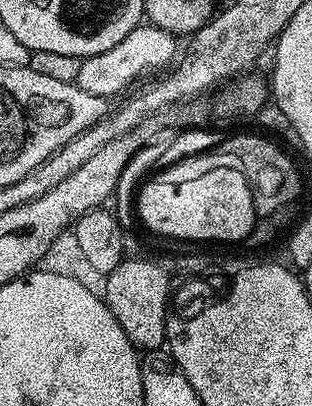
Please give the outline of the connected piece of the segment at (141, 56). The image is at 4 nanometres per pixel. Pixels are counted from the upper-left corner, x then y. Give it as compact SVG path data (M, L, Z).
M140 24L135 30L128 32L128 36L124 36L124 40L120 40L120 44L108 48L108 52L100 52L96 56L82 59L80 76L76 85L84 92L88 92L88 96L113 99L113 94L118 94L121 90L126 89L129 91L131 89L129 86L137 78L142 78L145 74L153 75L155 72L165 71L179 53L178 42L179 39L173 34L149 24Z

